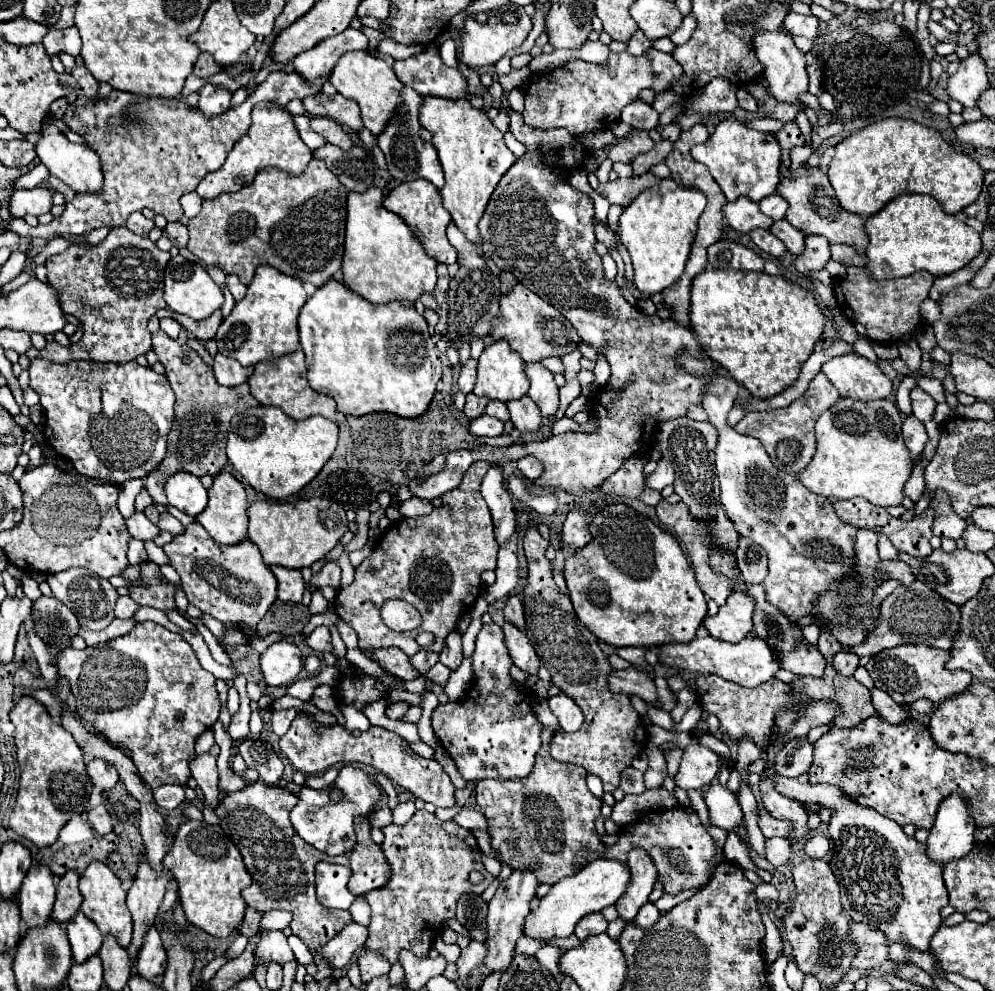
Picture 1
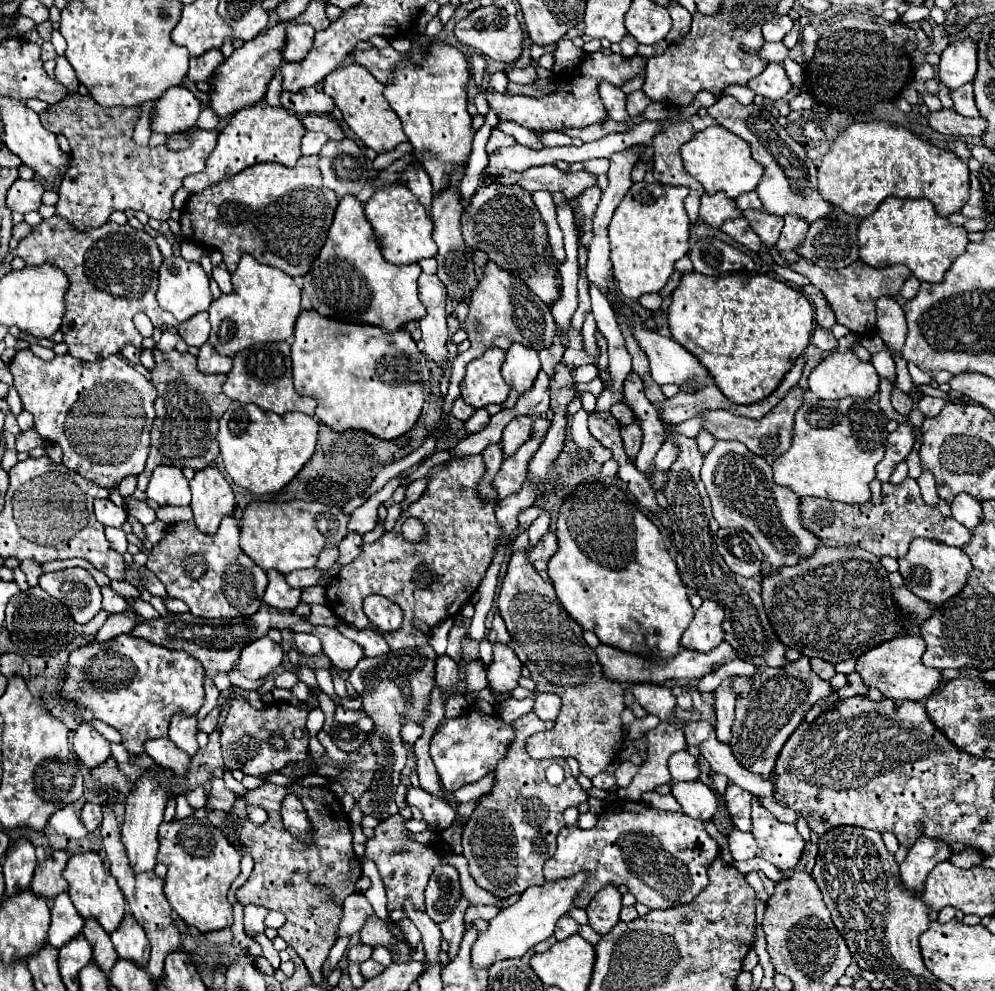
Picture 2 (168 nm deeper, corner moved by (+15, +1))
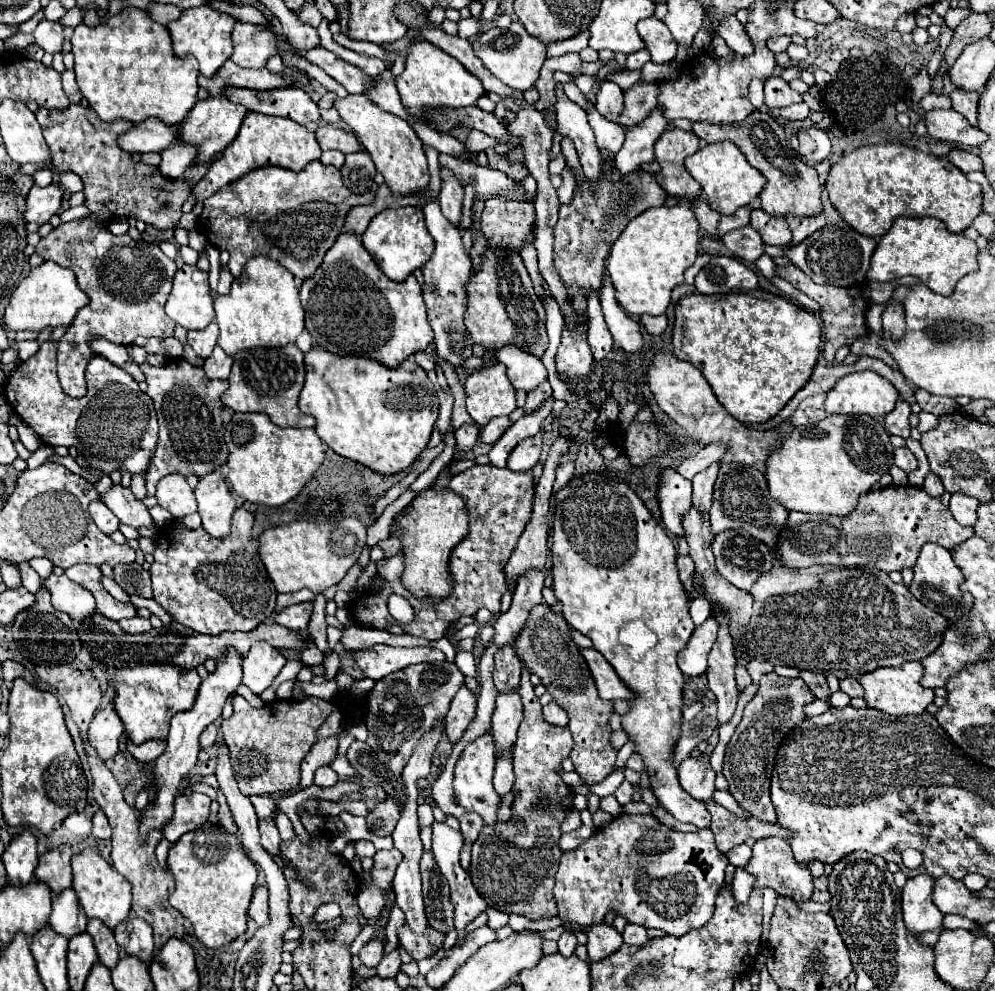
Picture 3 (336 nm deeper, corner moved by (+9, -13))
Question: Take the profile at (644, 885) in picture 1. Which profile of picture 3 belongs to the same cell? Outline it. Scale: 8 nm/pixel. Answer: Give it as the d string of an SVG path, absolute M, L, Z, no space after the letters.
M599 923L593 925L587 931L587 951L589 951L589 959L591 961L601 961L605 957L609 957L611 953L615 953L621 945L623 945L623 937L621 933L607 923Z

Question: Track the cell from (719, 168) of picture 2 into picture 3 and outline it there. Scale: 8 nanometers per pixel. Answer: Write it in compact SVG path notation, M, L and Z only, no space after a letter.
M731 141L711 143L699 149L697 153L685 159L685 167L701 185L701 193L709 207L721 215L733 215L739 207L749 205L755 197L759 197L765 185L765 177L755 167L749 165L745 155Z

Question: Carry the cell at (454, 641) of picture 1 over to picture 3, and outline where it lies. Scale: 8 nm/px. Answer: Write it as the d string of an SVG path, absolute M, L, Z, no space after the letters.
M461 687L445 717L445 733L451 745L455 745L463 737L463 731L469 727L471 719L475 719L475 707L477 707L477 697L467 687Z

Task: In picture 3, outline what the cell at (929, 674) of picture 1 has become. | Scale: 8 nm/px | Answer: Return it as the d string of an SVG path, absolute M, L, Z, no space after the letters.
M909 661L903 667L883 667L875 669L859 679L861 687L865 689L863 699L867 701L867 707L889 713L889 715L919 715L927 709L927 705L933 703L935 695L931 689L921 687L921 675L923 665L919 661Z

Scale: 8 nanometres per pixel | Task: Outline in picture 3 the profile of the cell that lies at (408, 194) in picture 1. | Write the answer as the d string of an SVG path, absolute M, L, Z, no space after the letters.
M401 207L381 211L379 215L375 215L375 219L371 219L367 231L361 235L361 243L391 281L405 281L415 269L419 269L433 255L435 249L435 243L425 227L421 207Z

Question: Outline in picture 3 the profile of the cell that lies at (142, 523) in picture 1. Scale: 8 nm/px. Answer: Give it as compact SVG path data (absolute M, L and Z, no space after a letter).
M101 501L89 503L89 513L91 513L95 525L97 525L105 535L111 535L113 531L117 531L119 519L115 519L115 515L111 515L111 509L107 509L105 503L101 503Z

